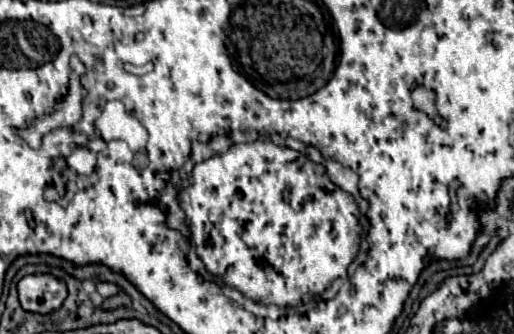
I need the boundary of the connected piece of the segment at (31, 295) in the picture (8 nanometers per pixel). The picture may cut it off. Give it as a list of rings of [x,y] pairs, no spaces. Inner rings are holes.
[[[40,273],[22,277],[18,283],[18,295],[20,303],[26,305],[26,311],[48,313],[62,305],[68,289],[60,277],[52,273]]]

